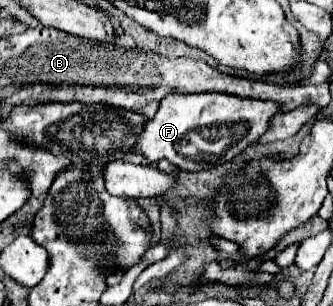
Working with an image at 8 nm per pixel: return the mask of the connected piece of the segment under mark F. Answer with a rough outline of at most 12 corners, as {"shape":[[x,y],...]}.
{"shape":[[225,92],[171,94],[133,150],[211,170],[281,112]]}

